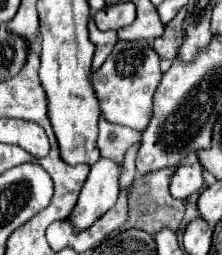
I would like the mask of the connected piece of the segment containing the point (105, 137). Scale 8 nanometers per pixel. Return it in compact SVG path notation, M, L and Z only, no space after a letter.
M100 117L98 127L100 127L100 141L98 141L100 155L102 157L110 157L110 159L114 159L118 163L122 163L126 149L140 141L140 133L138 131L126 129L122 125L108 123L104 117Z

